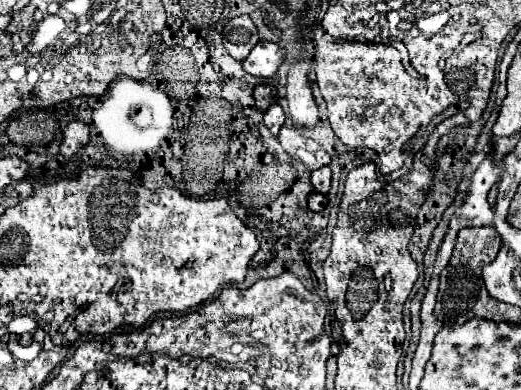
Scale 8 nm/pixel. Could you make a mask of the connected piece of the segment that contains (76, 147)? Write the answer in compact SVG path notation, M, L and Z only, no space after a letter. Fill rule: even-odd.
M71 122L65 130L63 130L63 142L61 142L61 148L59 152L65 156L65 158L71 158L73 154L77 154L83 146L89 144L89 126L85 122Z

